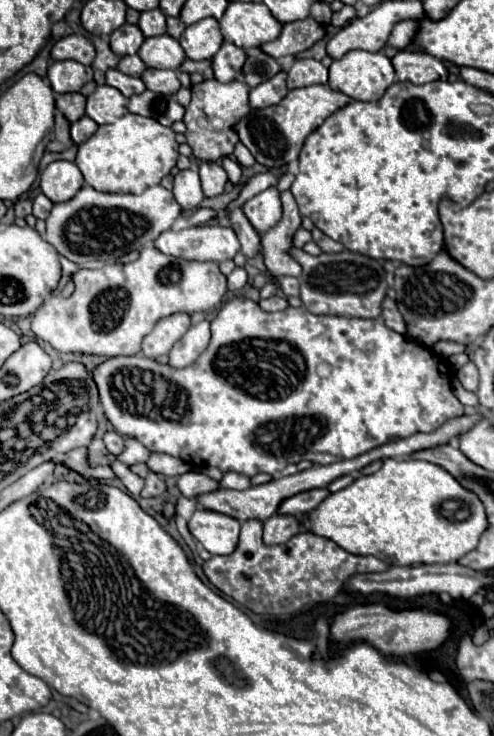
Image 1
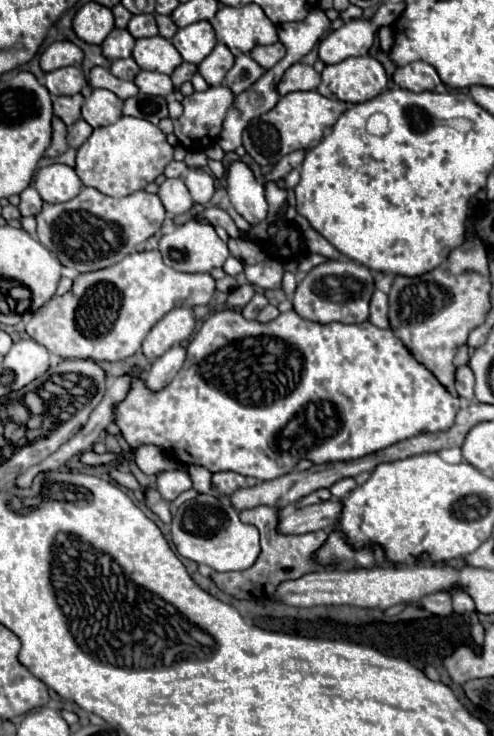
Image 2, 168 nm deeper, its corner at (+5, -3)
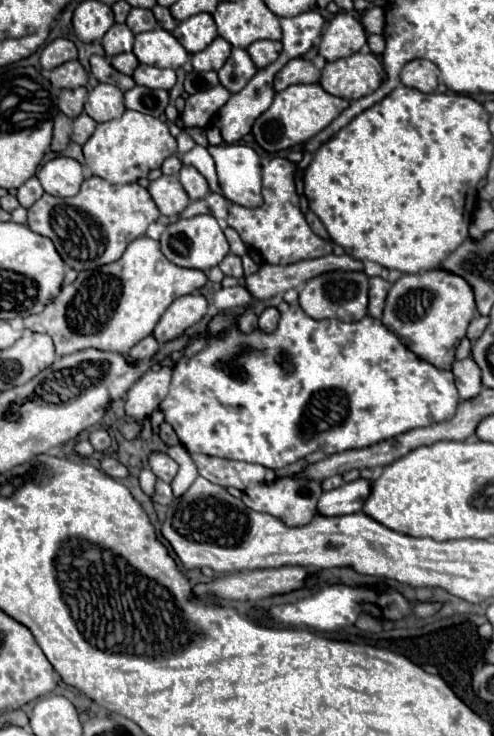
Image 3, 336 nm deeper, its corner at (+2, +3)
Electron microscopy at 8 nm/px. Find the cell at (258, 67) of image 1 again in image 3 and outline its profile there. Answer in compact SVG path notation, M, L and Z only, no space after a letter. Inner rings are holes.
M233 48L229 60L219 70L219 80L229 92L239 92L257 72L251 56L245 48Z

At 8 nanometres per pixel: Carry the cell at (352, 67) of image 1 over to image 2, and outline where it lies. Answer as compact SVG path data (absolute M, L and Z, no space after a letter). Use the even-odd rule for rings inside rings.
M372 56L348 58L322 70L318 92L326 98L360 104L376 98L388 84L382 64Z

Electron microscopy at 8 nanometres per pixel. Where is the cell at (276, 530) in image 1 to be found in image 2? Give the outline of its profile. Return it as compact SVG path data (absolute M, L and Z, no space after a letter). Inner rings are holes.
M326 500L306 508L292 508L280 516L278 530L282 534L306 534L314 530L332 530L342 514L340 500Z

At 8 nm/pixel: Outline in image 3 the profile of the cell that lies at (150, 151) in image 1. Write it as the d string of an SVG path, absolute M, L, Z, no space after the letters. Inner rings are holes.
M125 110L121 118L97 124L91 138L83 144L85 166L93 172L93 176L99 176L109 184L131 184L139 178L147 178L147 174L159 168L165 158L175 154L175 150L177 142L167 124L135 110Z

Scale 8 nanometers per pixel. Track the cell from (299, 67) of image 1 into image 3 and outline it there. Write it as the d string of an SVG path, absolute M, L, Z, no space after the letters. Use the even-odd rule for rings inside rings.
M293 58L283 66L283 70L277 72L275 90L281 92L293 84L317 84L319 80L321 80L321 72L309 60Z

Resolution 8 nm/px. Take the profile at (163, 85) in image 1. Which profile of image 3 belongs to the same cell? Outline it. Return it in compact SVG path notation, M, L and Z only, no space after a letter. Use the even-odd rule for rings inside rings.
M139 64L137 70L133 72L133 80L139 86L145 86L145 88L171 90L175 86L175 70L165 70L165 68L157 68L157 66Z

